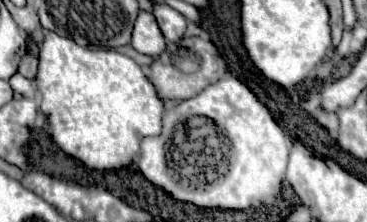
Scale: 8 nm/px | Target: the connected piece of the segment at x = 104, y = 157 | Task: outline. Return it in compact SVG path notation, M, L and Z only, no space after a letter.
M49 33L39 47L39 73L37 91L41 93L41 111L49 115L53 141L71 157L83 161L91 169L125 169L135 163L141 141L161 133L161 119L165 115L165 103L157 95L157 89L145 75L145 71L127 55L113 49L91 51L79 47L73 39Z

